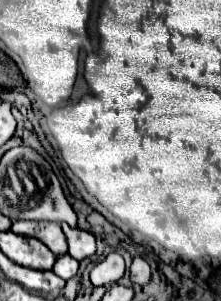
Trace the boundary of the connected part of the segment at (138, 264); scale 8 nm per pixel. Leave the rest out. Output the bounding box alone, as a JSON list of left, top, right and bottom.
[130,257,150,285]

